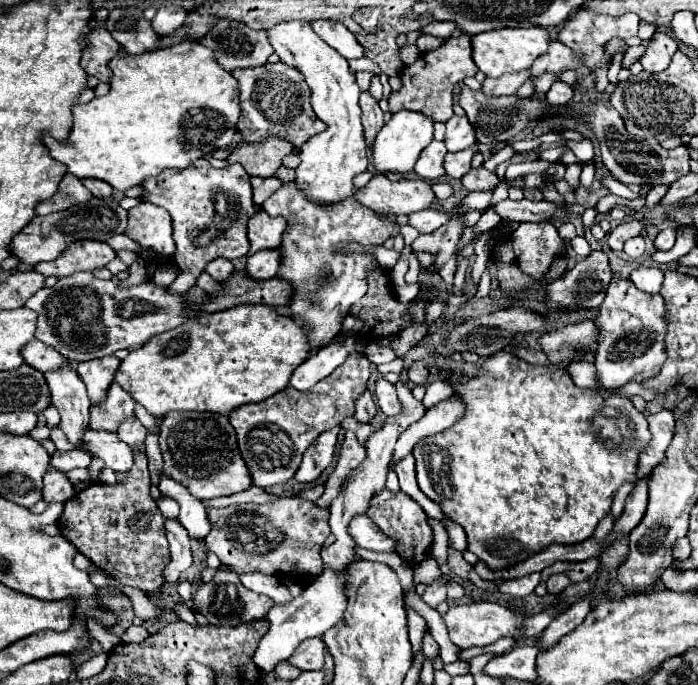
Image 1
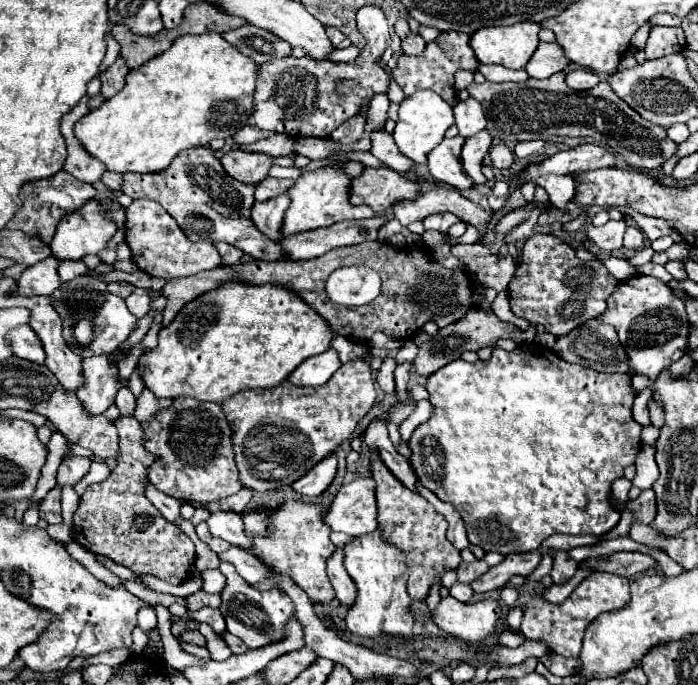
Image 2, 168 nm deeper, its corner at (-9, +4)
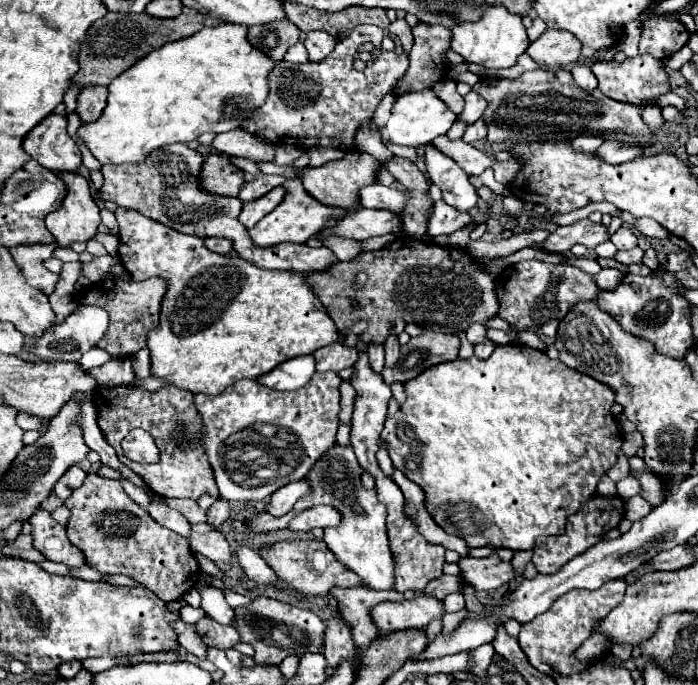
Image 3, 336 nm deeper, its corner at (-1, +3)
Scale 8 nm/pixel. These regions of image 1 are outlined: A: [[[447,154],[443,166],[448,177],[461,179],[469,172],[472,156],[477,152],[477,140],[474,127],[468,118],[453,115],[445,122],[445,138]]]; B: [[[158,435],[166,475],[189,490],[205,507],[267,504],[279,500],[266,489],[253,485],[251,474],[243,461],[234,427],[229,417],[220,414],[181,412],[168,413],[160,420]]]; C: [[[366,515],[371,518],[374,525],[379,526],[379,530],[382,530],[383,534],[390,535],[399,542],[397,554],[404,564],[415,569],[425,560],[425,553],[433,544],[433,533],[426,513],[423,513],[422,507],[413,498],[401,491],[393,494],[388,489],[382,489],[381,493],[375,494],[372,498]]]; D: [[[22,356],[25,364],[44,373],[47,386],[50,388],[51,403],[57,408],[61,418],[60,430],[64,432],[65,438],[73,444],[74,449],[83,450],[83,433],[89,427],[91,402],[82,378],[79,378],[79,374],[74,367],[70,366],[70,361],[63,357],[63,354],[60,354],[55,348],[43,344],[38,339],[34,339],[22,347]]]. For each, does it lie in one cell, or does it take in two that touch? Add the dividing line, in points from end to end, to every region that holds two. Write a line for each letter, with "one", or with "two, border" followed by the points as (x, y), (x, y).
A: two, border (476, 143), (459, 151), (447, 153)
B: two, border (252, 484), (243, 491), (202, 500)
C: one
D: two, border (69, 365), (63, 364), (57, 369), (47, 370), (44, 373)

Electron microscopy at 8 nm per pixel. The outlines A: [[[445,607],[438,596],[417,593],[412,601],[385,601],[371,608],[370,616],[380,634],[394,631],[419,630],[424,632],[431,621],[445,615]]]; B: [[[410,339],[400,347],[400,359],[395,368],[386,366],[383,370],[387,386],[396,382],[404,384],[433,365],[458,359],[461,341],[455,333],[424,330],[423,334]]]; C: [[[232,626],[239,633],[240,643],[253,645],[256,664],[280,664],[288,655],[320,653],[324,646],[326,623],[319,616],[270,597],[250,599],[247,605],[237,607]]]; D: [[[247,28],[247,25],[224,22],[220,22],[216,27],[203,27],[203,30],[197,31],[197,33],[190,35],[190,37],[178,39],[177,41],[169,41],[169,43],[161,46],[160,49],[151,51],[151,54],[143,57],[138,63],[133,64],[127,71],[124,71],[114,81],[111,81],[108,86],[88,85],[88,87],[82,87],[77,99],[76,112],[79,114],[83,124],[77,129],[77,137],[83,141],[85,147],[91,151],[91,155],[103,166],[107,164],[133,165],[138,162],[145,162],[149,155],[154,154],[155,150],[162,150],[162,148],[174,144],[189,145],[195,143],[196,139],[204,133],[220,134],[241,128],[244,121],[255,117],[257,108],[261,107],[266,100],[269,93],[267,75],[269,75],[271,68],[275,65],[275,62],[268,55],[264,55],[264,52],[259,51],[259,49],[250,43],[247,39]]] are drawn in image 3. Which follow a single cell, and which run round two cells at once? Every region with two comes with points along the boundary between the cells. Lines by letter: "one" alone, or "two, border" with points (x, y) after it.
A: one
B: one
C: one
D: two, border (108, 86), (105, 106), (100, 115), (94, 120), (83, 123)

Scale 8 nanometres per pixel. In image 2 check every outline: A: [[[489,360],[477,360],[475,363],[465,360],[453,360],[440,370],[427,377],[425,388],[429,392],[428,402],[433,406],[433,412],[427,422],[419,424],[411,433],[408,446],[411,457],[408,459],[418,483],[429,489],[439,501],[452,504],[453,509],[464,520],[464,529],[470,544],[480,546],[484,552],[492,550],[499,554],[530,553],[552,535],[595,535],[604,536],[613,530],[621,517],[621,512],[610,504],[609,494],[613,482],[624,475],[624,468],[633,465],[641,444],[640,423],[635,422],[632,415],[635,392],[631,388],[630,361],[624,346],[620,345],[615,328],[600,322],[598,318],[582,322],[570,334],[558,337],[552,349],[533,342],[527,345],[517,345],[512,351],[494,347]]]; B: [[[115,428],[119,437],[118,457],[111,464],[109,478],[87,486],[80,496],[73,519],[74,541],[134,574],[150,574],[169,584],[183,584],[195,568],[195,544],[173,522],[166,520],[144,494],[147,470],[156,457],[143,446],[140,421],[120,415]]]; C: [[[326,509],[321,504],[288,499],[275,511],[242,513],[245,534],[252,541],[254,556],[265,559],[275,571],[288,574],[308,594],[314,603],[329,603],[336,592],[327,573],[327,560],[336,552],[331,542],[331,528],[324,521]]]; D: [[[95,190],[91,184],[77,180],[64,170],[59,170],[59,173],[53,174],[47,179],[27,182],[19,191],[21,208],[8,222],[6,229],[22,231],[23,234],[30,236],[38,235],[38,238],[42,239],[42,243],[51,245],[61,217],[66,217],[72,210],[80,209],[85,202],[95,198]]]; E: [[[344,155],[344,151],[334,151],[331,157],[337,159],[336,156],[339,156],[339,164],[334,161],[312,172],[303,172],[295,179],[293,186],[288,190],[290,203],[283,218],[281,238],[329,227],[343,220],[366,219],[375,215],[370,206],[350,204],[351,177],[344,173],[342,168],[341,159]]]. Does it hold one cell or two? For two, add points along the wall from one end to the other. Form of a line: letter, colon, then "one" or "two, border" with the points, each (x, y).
A: two, border (551, 350), (566, 361), (590, 367), (597, 371), (629, 373)
B: one
C: one
D: one
E: one

